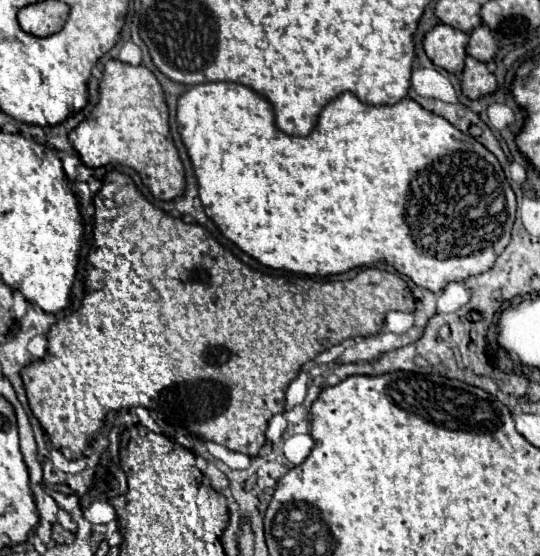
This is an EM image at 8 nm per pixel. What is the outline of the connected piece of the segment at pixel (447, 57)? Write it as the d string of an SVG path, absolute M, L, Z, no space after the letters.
M436 24L430 32L426 32L422 46L428 58L434 62L434 66L444 68L448 74L460 76L464 68L466 42L468 34L464 34L462 30L446 24Z

